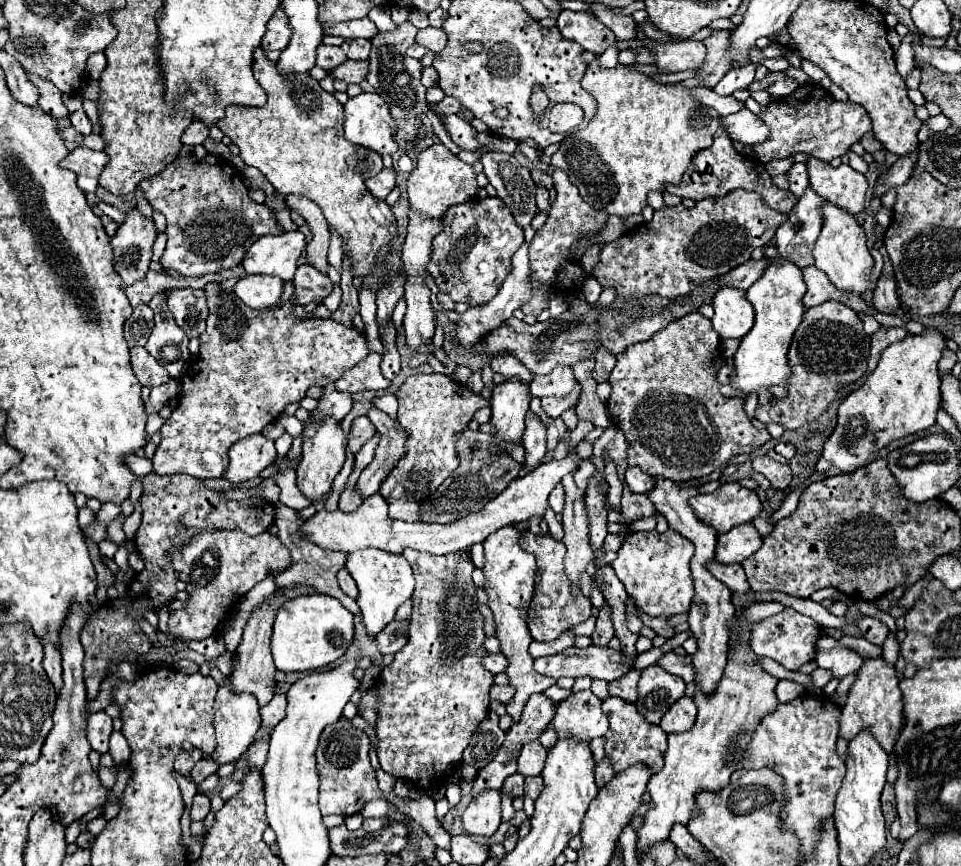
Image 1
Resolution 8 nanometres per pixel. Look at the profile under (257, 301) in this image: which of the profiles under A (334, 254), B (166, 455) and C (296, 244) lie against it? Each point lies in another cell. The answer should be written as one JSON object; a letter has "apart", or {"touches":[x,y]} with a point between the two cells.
{"A":"apart","B":{"touches":[249,306]},"C":{"touches":[268,274]}}

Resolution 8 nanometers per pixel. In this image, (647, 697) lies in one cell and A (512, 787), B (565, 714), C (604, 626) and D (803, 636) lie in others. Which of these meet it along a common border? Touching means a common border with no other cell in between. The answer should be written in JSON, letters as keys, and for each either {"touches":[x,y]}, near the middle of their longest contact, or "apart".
{"A":"apart","B":"apart","C":"apart","D":"apart"}

